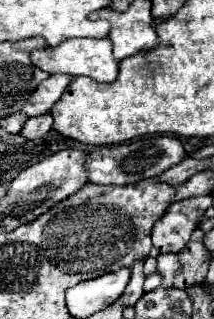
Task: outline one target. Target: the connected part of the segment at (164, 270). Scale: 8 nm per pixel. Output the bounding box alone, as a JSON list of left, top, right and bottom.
[158,253,182,287]

